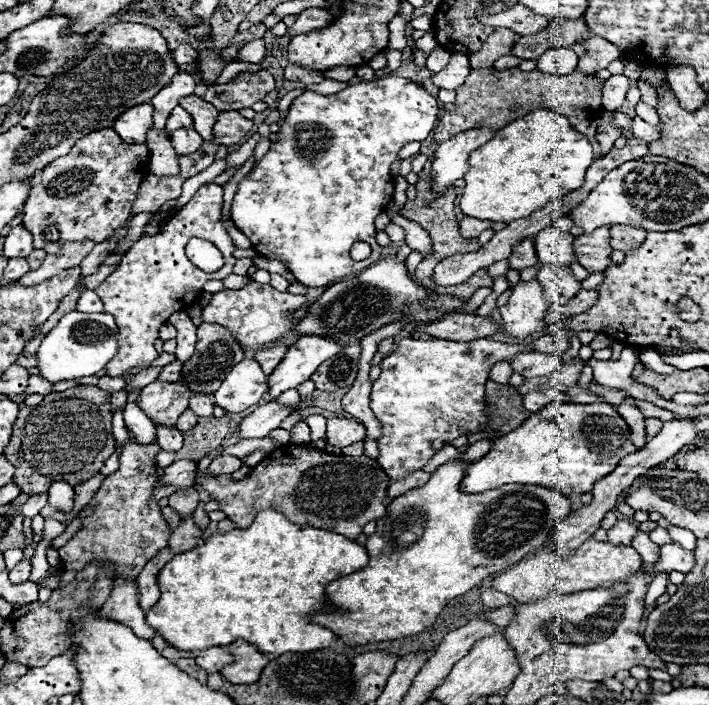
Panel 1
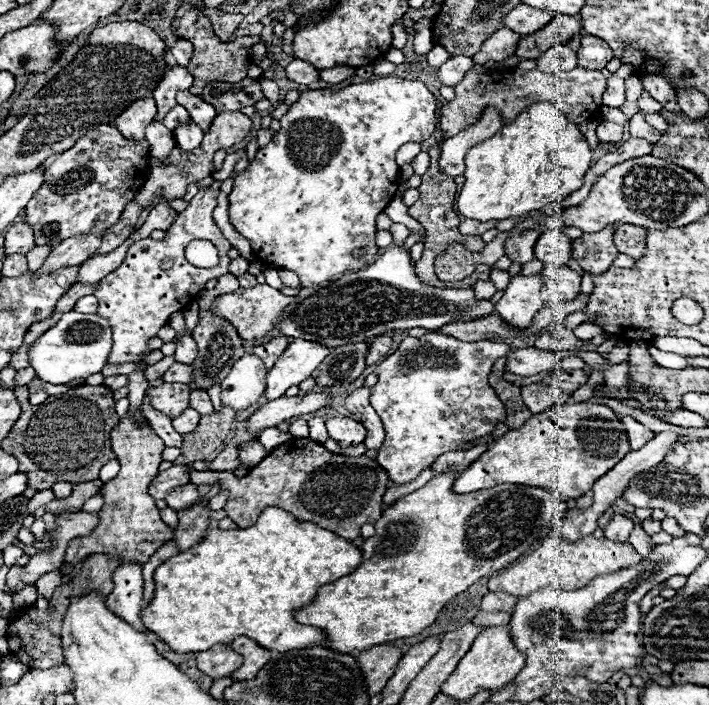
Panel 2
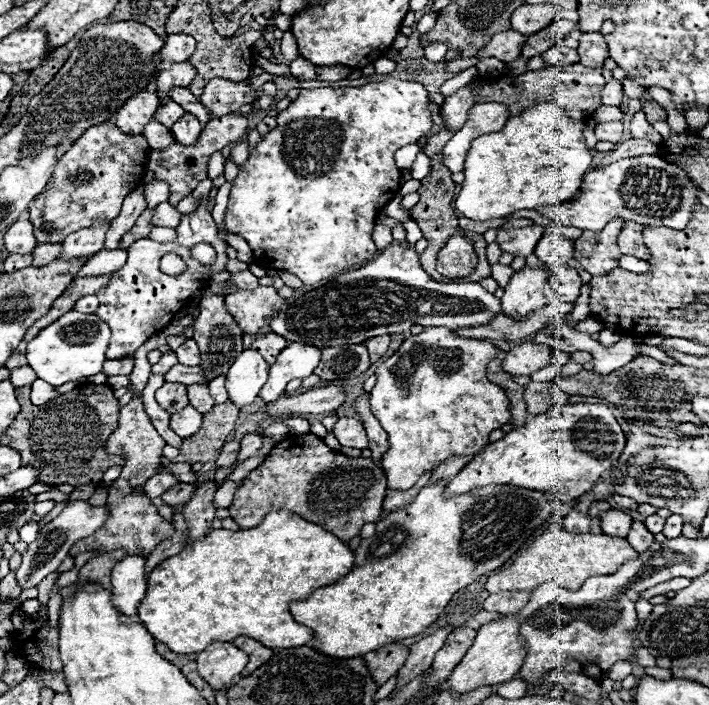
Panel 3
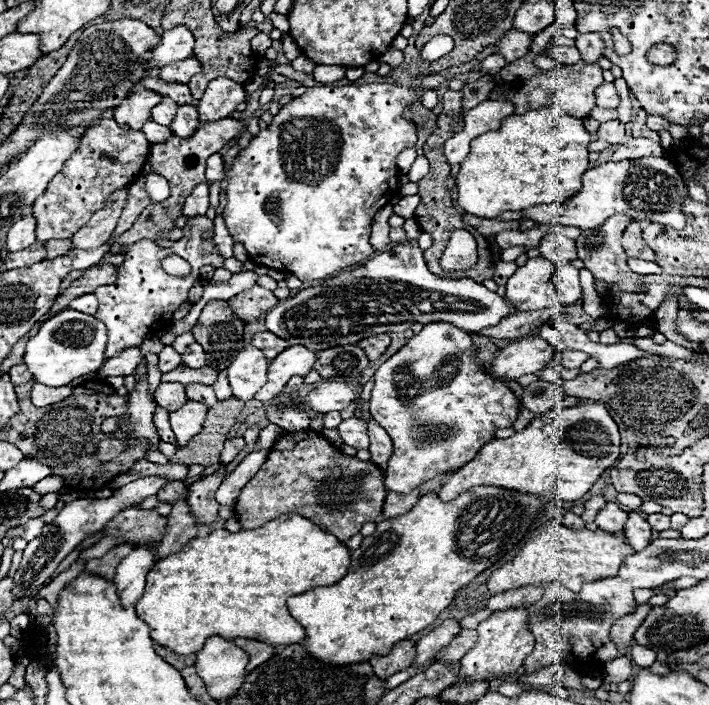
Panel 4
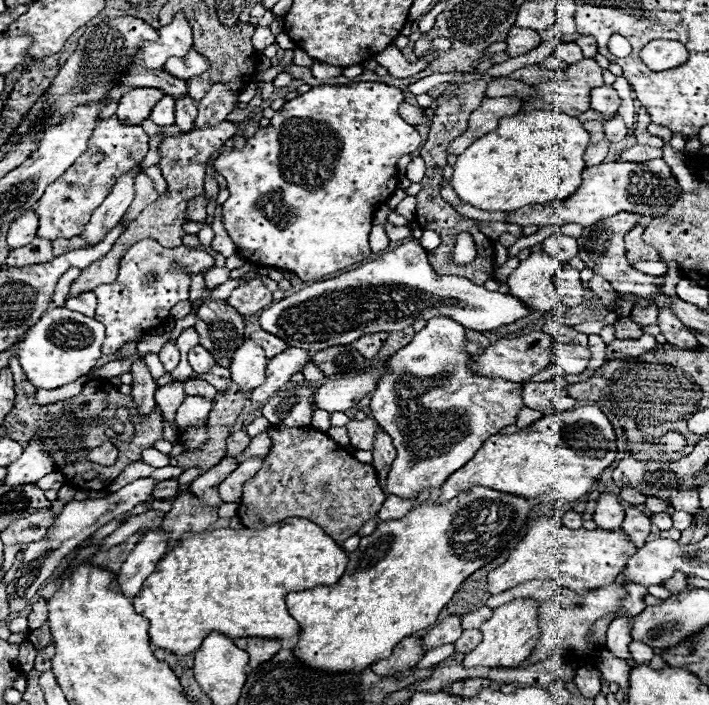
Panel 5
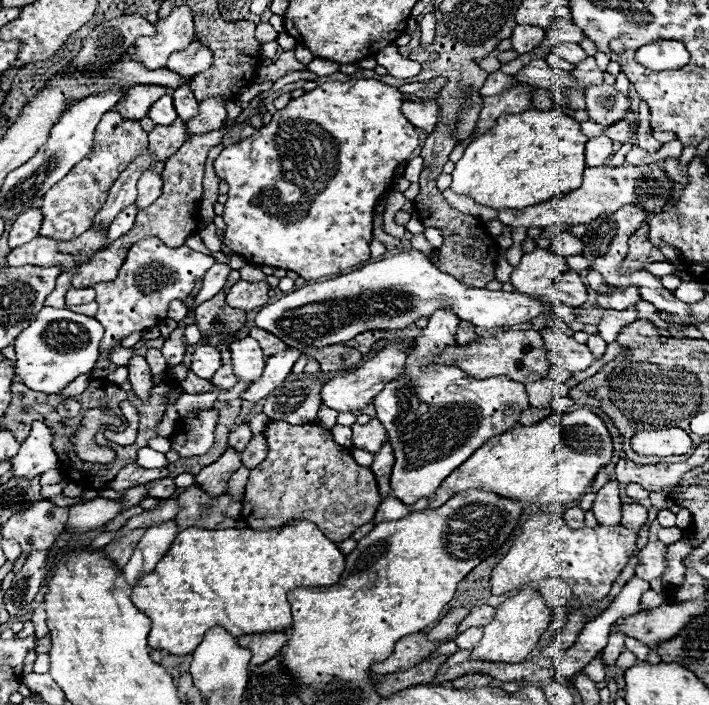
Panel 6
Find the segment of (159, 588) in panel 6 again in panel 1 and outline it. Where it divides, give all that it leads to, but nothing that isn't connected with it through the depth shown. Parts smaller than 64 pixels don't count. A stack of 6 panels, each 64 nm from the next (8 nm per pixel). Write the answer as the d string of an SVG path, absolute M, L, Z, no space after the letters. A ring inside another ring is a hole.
M268 508L256 516L250 528L224 534L216 532L202 546L196 546L184 554L176 554L160 570L160 600L146 612L146 622L170 646L186 652L228 646L236 638L244 638L264 654L312 652L328 648L338 638L328 628L308 622L308 616L326 606L324 588L332 580L364 568L368 560L370 558L364 546L356 544L354 540L314 526L292 524L286 516Z

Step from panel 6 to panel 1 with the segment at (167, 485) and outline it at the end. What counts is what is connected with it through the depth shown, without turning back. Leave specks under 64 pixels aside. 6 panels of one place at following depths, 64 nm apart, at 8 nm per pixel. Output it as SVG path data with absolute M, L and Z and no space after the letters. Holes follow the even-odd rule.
M192 486L192 488L184 488L184 490L178 490L178 492L170 494L168 496L168 506L174 508L180 516L190 516L196 510L198 500L200 500L198 492Z

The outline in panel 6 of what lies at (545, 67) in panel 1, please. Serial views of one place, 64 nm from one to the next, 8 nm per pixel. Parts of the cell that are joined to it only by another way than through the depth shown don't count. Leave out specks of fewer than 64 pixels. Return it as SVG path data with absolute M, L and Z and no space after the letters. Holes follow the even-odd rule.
M558 44L552 54L568 60L570 64L580 64L586 58L586 52L578 44Z

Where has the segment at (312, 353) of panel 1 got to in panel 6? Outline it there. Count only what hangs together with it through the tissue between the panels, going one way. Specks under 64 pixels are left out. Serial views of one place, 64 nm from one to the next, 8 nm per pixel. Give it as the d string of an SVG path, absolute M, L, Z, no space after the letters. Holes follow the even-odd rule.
M296 348L270 356L266 360L264 374L260 376L260 380L256 380L256 384L248 384L248 388L242 392L242 400L258 402L262 398L268 398L274 388L284 384L284 378L288 378L288 374L292 372L292 366L298 360L298 356L300 356L300 350Z

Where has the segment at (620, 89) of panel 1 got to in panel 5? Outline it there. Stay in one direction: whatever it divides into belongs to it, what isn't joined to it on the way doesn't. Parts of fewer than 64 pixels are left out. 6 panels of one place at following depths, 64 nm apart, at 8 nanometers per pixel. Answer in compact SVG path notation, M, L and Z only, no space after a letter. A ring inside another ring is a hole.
M600 86L600 88L592 88L590 92L590 108L598 114L604 116L604 120L610 120L618 114L620 108L620 96L616 94L616 90L612 86Z

